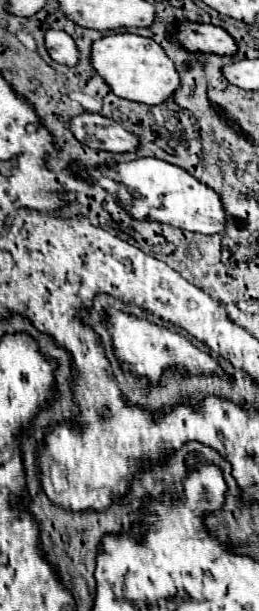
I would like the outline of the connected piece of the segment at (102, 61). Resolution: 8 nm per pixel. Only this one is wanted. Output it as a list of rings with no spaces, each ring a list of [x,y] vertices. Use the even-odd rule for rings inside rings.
[[[113,33],[93,41],[91,47],[91,63],[97,73],[111,85],[113,93],[131,101],[161,105],[167,101],[179,87],[179,73],[173,61],[167,57],[163,47],[153,39],[133,35],[133,33]]]

